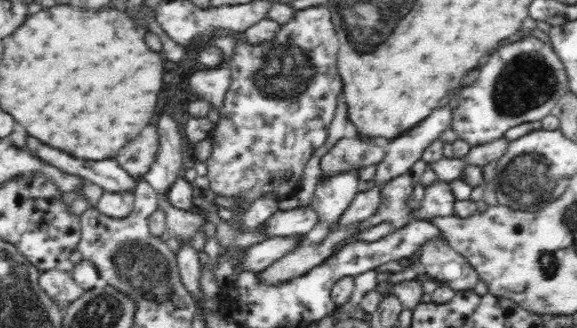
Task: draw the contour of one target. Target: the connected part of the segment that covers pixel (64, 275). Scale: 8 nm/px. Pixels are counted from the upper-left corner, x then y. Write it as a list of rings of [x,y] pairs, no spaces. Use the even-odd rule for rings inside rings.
[[[69,265],[41,272],[38,282],[43,291],[47,292],[55,303],[59,303],[60,309],[63,310],[85,292],[71,276]]]

